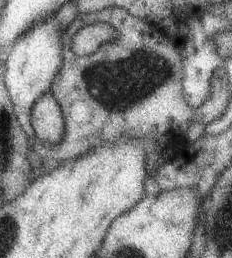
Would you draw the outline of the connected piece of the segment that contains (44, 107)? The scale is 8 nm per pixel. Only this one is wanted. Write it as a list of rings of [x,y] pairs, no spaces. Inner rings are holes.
[[[46,92],[32,105],[31,121],[35,137],[48,147],[63,141],[65,115],[52,92]]]

